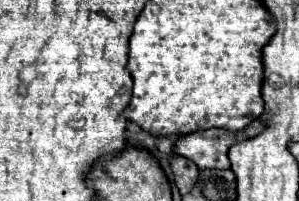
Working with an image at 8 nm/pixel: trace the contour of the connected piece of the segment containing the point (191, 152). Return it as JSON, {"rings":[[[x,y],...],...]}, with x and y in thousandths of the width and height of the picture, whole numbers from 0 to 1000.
{"rings":[[[856,587],[796,667],[729,647],[729,637],[649,657],[649,667],[602,677],[582,746],[589,746],[589,766],[642,796],[669,846],[682,846],[682,836],[769,836],[763,736],[803,697],[856,677],[876,637],[883,637],[883,607],[870,587]]]}

